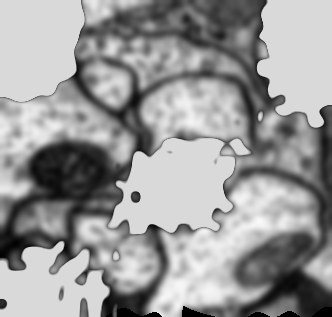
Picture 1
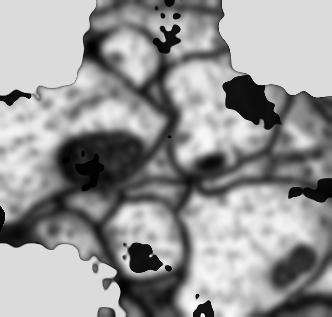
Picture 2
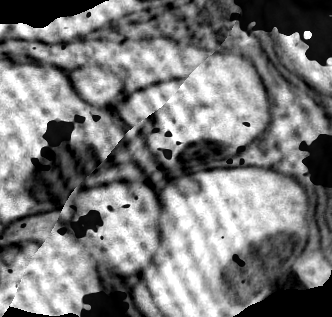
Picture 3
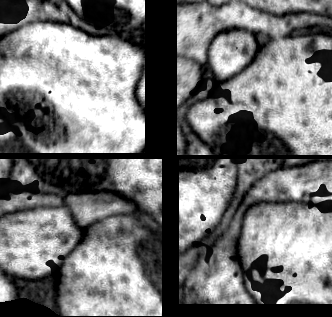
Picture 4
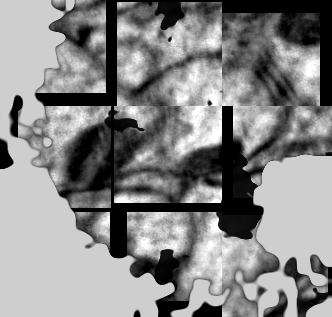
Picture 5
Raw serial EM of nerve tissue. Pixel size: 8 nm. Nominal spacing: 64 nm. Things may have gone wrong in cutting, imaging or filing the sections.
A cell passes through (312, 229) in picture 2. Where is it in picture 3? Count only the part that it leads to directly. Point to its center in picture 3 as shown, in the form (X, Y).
(206, 220)

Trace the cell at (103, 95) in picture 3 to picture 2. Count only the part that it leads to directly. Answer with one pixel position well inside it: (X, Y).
(141, 60)

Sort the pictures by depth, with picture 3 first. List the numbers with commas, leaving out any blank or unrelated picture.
3, 1, 4, 5, 2

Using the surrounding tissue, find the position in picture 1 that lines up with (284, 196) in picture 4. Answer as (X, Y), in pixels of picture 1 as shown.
(210, 66)

